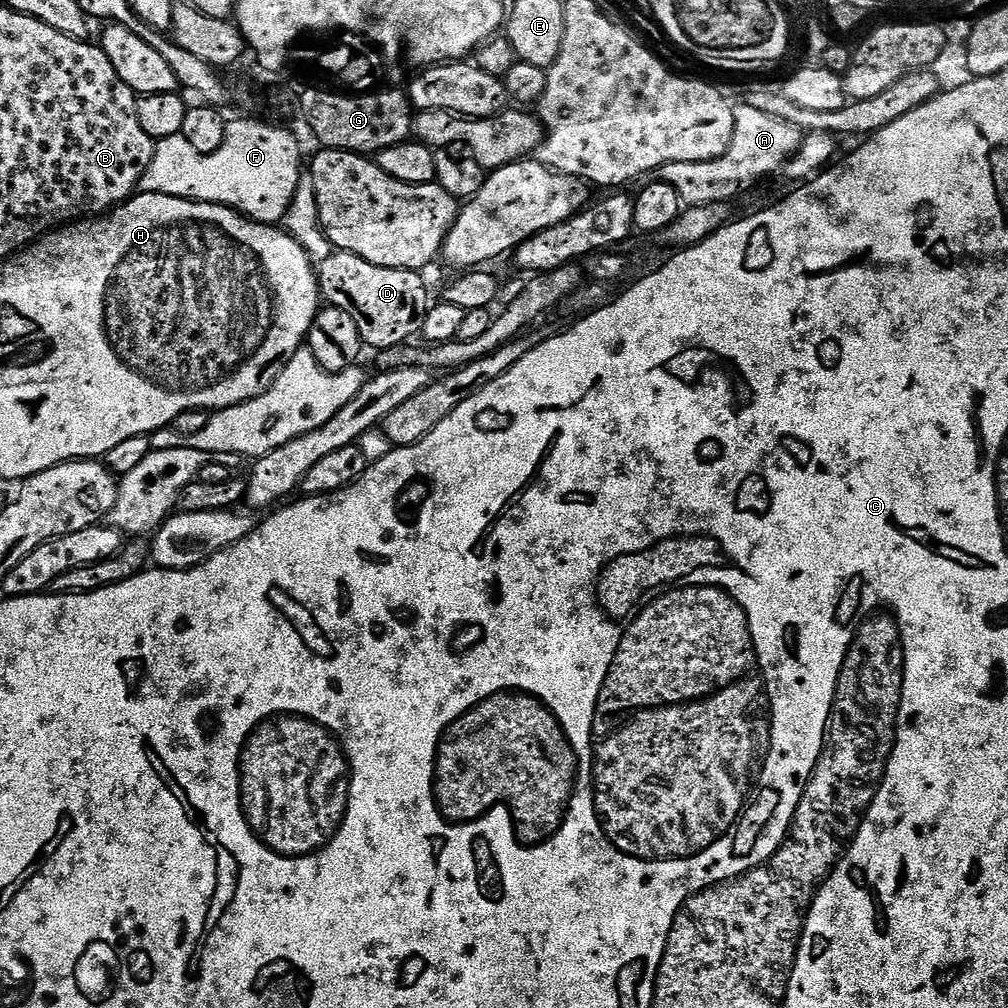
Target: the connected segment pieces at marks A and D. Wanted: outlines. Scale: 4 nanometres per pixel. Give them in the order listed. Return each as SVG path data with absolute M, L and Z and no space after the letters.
M747 102L737 103L734 107L734 138L726 150L718 158L710 162L674 162L656 169L655 179L666 182L666 186L674 186L678 190L681 205L710 206L711 204L728 204L735 196L743 194L747 188L755 186L759 180L781 171L784 163L800 149L805 133L790 122L782 122L782 118L774 118L774 114L762 114L762 110L754 110Z
M333 251L325 260L319 261L318 279L320 282L320 295L331 307L346 310L350 318L358 326L358 334L363 338L369 349L383 350L385 348L398 348L409 343L411 336L421 335L424 319L430 307L428 288L424 285L423 275L420 272L411 272L401 268L387 268L374 266L374 262L366 262L366 258L358 258L353 252Z

